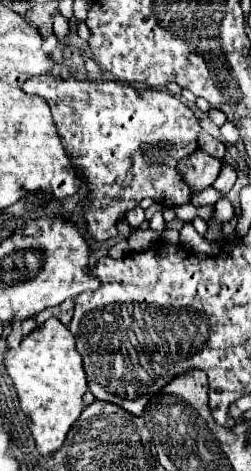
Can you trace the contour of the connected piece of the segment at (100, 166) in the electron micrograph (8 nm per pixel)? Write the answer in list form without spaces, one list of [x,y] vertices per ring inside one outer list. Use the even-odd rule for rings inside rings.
[[[70,69],[64,79],[52,77],[52,73],[36,75],[22,85],[22,91],[38,95],[50,105],[70,163],[76,175],[86,179],[86,197],[92,203],[84,211],[86,233],[104,243],[116,237],[116,221],[144,197],[170,203],[178,191],[186,189],[176,175],[176,163],[198,149],[200,125],[190,107],[170,93],[136,91],[120,81],[98,83],[76,77],[76,69]]]

